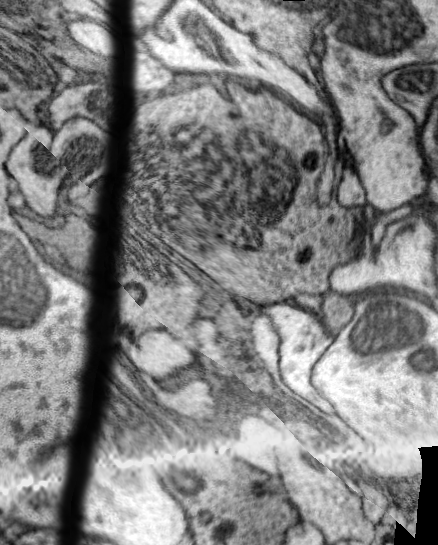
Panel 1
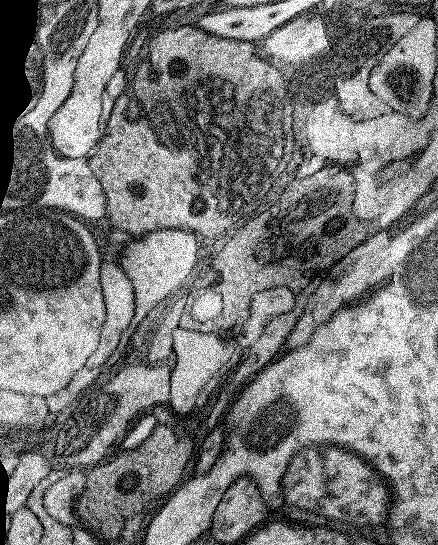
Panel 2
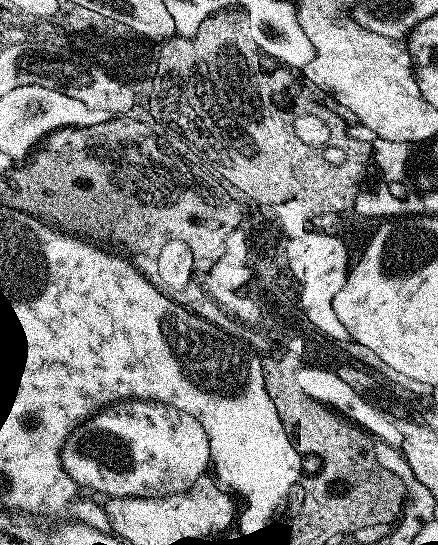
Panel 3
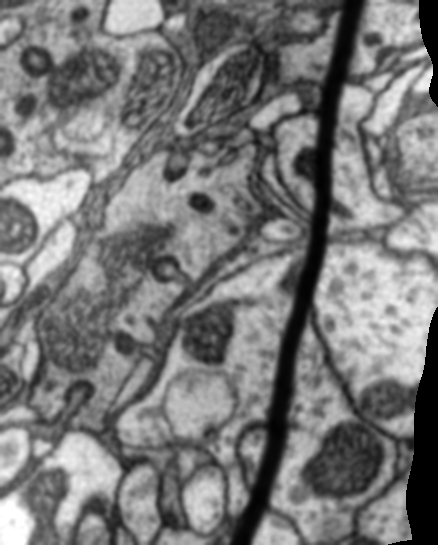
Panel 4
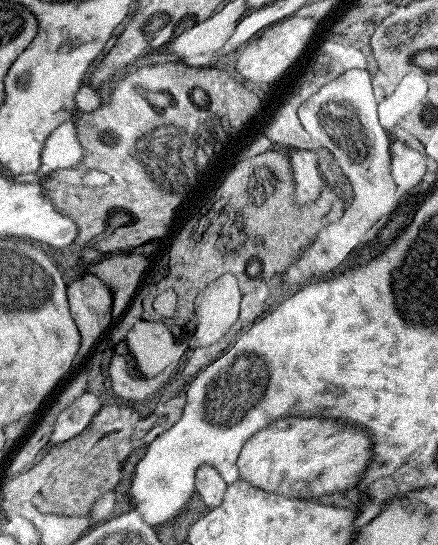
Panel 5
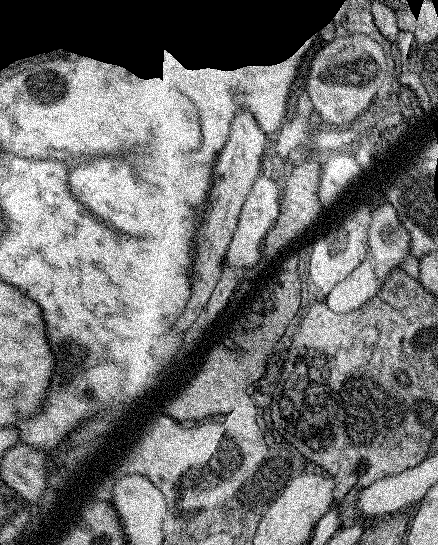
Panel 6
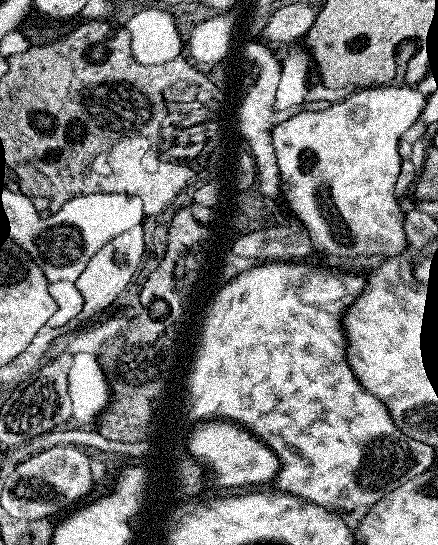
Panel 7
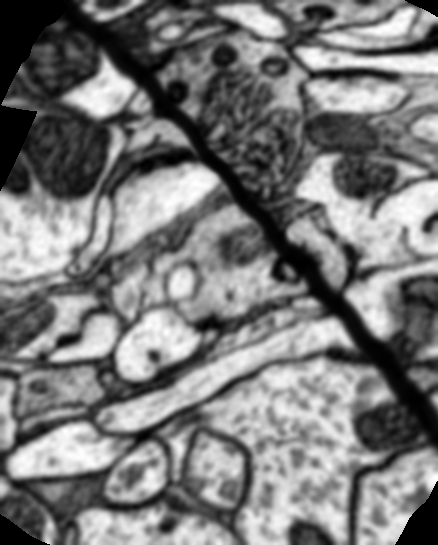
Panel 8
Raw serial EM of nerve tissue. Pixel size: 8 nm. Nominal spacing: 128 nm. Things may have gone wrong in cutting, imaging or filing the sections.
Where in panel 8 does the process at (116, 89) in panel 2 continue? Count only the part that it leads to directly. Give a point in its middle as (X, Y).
(174, 32)

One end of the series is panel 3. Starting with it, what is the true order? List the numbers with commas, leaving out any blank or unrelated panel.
3, 1, 5, 2, 8, 6, 7, 4

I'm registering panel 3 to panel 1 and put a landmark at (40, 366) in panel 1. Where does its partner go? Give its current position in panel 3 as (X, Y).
(74, 340)

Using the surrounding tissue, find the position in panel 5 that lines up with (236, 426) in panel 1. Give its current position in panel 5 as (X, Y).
(110, 392)

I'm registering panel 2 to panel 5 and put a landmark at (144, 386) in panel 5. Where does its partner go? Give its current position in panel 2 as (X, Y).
(199, 391)

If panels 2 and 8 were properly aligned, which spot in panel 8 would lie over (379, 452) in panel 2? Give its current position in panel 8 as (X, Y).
(271, 459)

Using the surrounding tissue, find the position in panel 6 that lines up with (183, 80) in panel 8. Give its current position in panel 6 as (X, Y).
(402, 391)

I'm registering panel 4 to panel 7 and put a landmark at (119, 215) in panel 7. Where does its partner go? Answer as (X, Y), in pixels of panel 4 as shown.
(71, 198)

